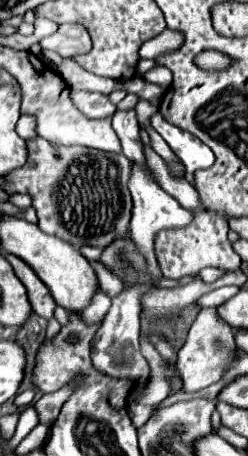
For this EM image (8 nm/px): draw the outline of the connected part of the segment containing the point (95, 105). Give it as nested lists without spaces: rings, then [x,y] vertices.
[[[72,91],[72,101],[88,119],[104,119],[110,117],[112,111],[116,111],[116,105],[112,105],[108,95],[102,93]]]

